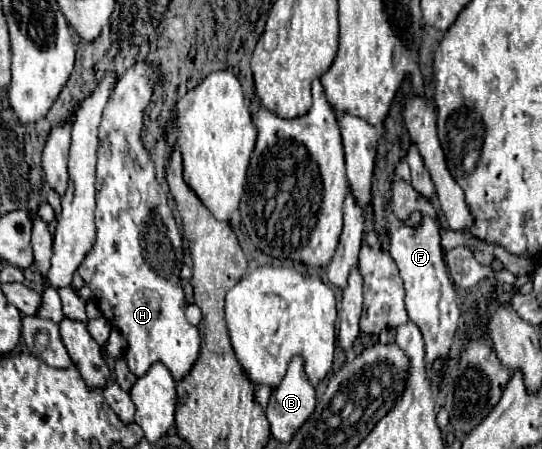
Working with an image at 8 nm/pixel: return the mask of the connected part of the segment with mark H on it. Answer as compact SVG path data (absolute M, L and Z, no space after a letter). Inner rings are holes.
M135 64L123 78L119 78L103 110L99 132L107 134L111 180L97 190L97 242L77 272L91 288L101 314L107 322L111 322L111 326L121 330L127 340L125 360L129 370L135 376L143 376L151 364L161 362L169 368L175 380L181 380L199 358L201 336L199 330L185 318L187 304L179 284L179 270L183 264L181 234L171 208L167 206L165 192L155 180L153 162L139 138L155 80L157 72L153 72L149 64ZM131 146L145 152L145 176L139 172L139 162L129 152ZM131 188L137 188L141 194L137 208L131 208L127 202Z

